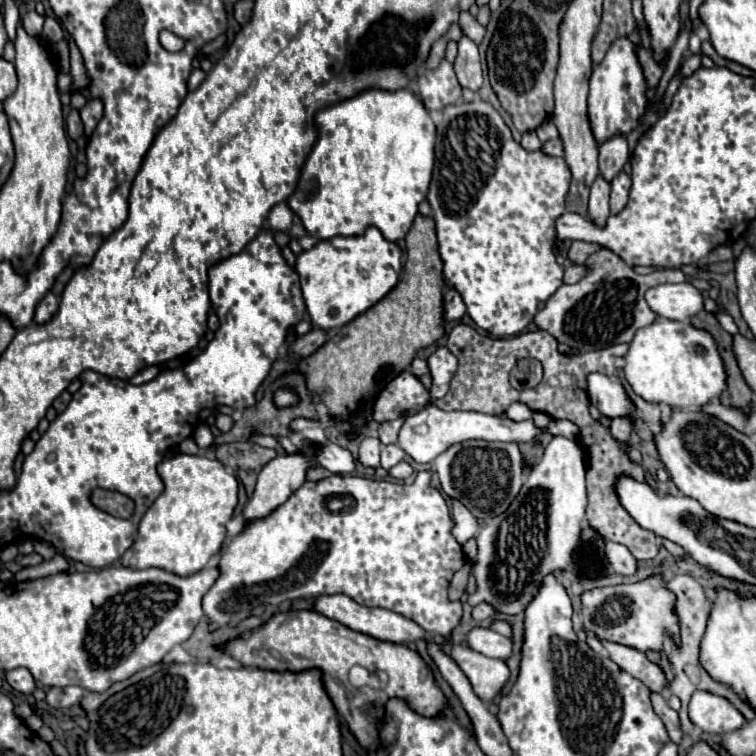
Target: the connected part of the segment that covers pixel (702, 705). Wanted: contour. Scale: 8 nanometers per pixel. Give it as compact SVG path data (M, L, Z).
M696 691L690 701L690 719L706 733L722 735L736 731L744 725L744 715L722 695L710 691Z

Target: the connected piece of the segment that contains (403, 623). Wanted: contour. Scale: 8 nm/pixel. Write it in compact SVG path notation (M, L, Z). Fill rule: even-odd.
M318 595L318 599L314 599L314 609L354 631L360 631L360 633L366 633L370 637L376 637L376 639L382 639L382 641L392 641L392 643L408 643L408 641L414 641L414 639L422 639L426 637L426 631L416 625L414 621L410 619L404 619L402 615L394 613L394 611L388 611L388 609L378 609L378 607L364 607L360 603L356 603L354 599L350 599L348 595Z

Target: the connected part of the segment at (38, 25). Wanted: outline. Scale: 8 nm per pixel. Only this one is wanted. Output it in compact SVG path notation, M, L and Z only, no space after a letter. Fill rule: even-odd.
M31 10L26 13L23 17L23 25L26 31L30 33L30 35L41 35L42 29L45 21L45 16L40 15L36 12L36 10Z

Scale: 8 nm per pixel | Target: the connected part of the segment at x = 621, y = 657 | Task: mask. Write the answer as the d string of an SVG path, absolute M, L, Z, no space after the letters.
M602 639L604 649L608 651L608 657L626 673L630 673L632 677L640 679L650 691L658 691L662 693L664 689L670 687L670 681L666 679L662 667L654 661L650 661L646 657L646 653L634 649L634 647L626 647L620 643L610 643Z

